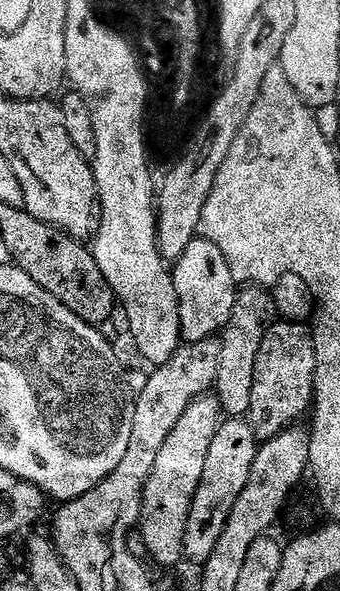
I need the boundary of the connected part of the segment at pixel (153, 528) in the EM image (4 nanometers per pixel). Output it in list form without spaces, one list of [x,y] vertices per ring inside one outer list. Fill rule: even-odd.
[[[198,397],[187,408],[185,415],[177,419],[177,427],[169,431],[169,439],[165,439],[161,451],[157,451],[157,463],[153,463],[153,471],[145,483],[137,529],[145,537],[148,558],[159,565],[184,564],[185,527],[189,523],[189,511],[201,483],[201,474],[205,472],[209,446],[213,443],[213,435],[218,431],[223,416],[218,397]]]

